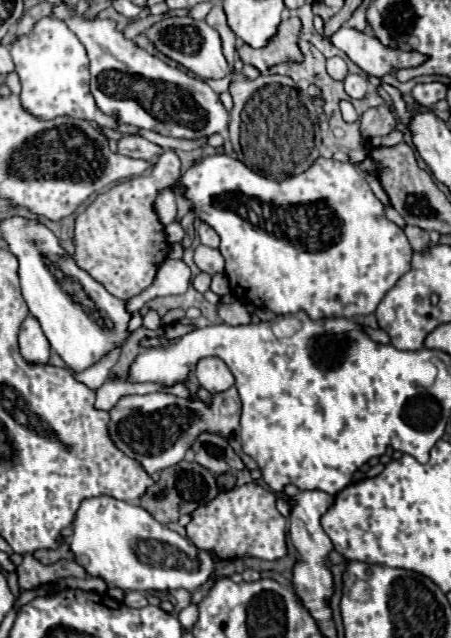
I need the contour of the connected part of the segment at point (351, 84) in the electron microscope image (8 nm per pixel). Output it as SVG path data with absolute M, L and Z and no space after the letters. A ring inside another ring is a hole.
M347 74L343 84L345 84L345 92L349 98L363 98L367 94L367 88L369 88L367 80L359 74Z

